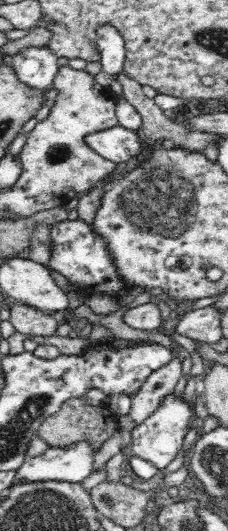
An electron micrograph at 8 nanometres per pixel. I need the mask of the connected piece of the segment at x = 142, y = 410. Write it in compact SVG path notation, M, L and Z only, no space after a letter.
M179 358L174 359L161 369L157 369L131 398L131 409L127 415L136 423L141 423L159 409L165 395L173 393L175 385L182 376L182 363Z

